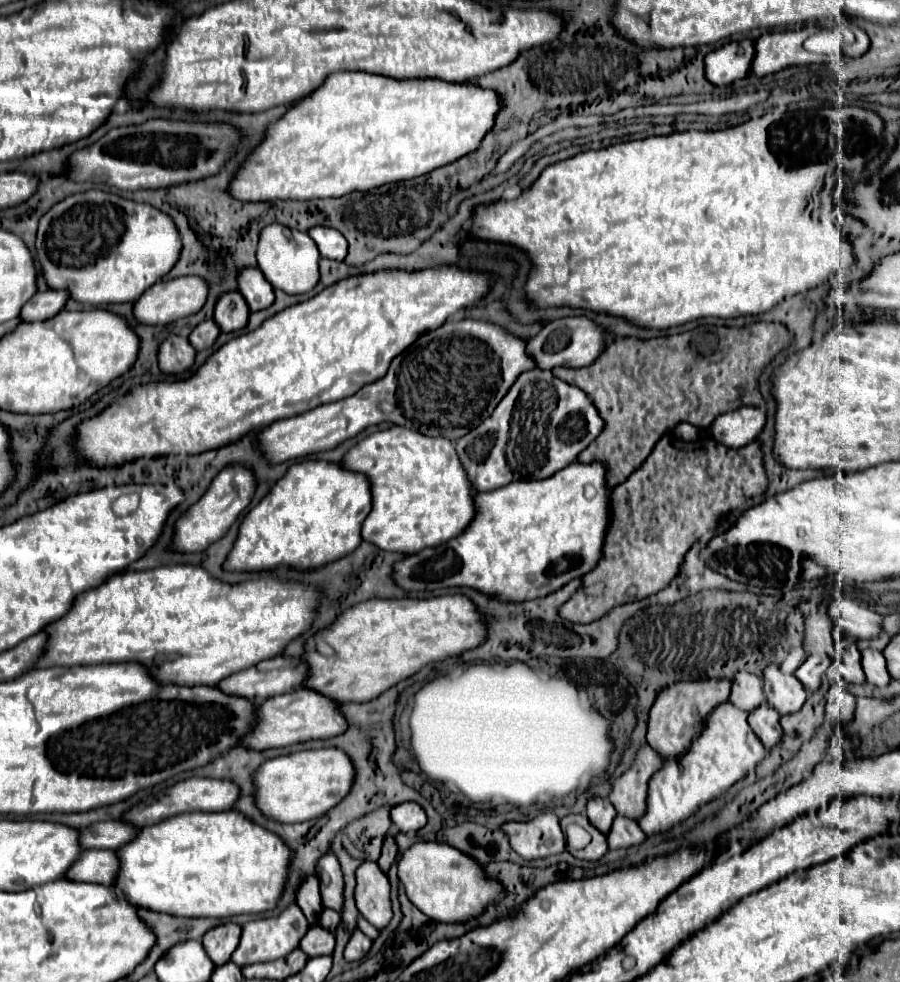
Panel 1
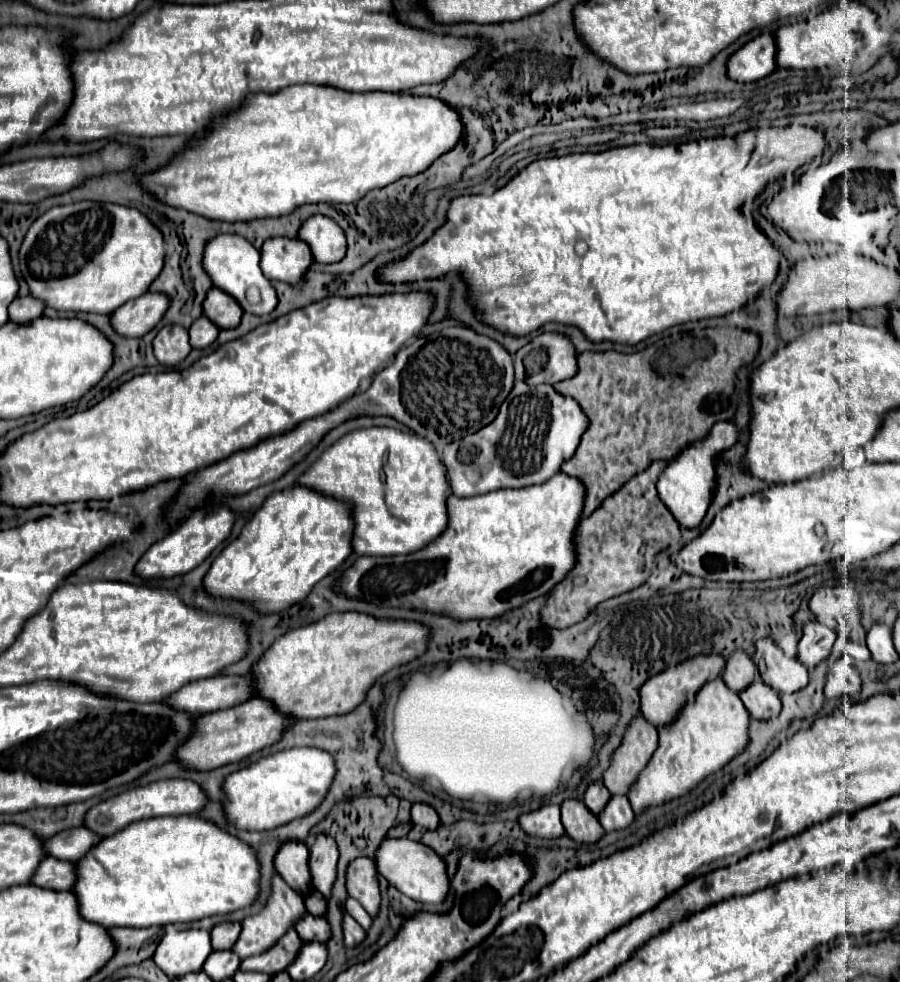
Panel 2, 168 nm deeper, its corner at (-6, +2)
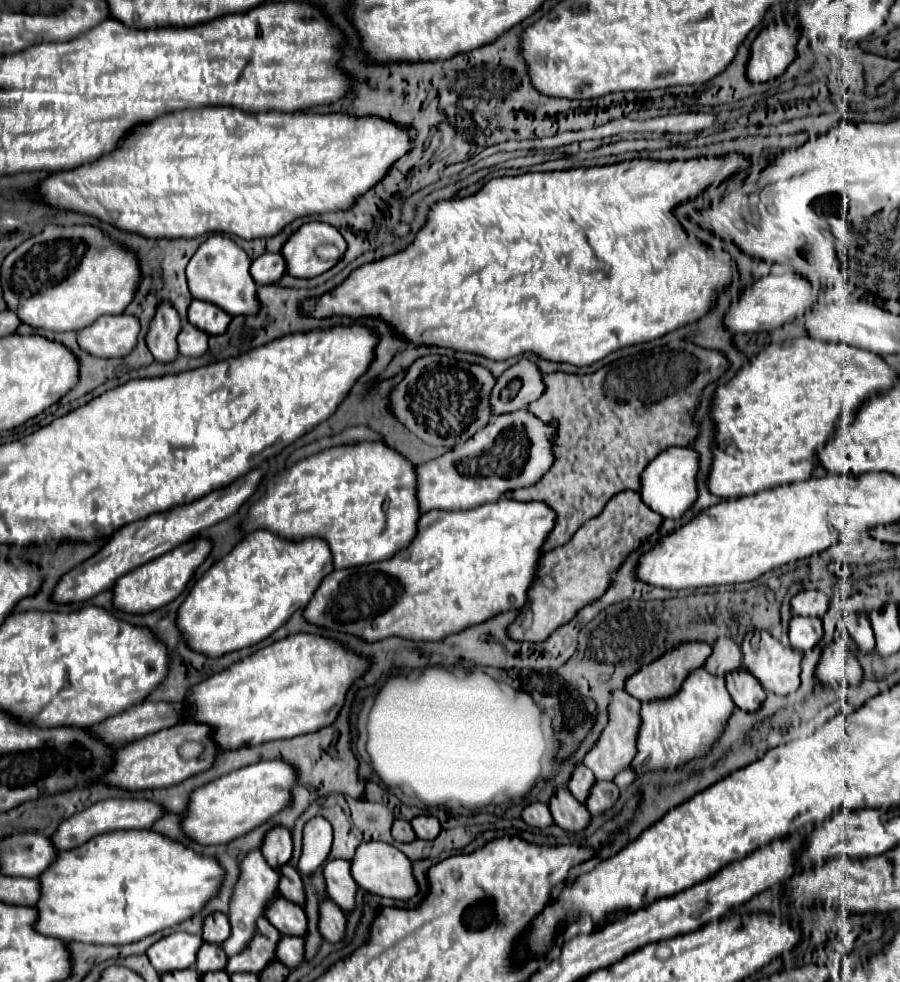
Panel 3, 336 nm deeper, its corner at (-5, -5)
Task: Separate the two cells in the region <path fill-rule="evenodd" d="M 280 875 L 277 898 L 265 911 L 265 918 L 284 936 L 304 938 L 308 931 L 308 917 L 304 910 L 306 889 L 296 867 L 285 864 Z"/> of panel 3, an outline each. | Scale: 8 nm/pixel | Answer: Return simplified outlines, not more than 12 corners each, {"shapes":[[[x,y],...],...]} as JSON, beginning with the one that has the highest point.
{"shapes":[[[285,864],[278,895],[304,907],[306,889],[296,867]],[[277,895],[265,918],[284,936],[304,938],[304,907]]]}

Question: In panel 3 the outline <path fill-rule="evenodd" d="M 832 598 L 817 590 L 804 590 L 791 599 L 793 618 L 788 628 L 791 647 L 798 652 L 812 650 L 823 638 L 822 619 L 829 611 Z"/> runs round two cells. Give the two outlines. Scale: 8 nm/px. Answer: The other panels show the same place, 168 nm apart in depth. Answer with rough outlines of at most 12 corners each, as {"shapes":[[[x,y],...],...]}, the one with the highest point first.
{"shapes":[[[804,590],[791,599],[792,615],[823,619],[832,598]],[[793,615],[791,647],[812,650],[823,638],[820,618]]]}

